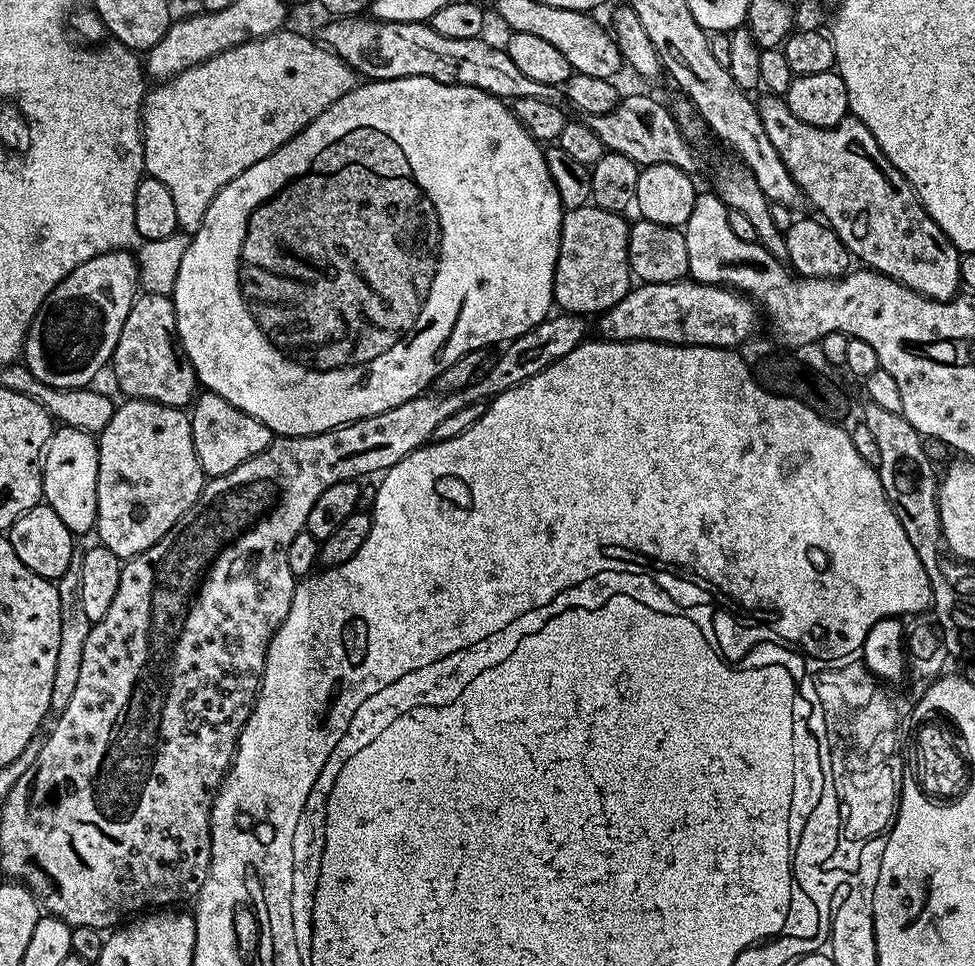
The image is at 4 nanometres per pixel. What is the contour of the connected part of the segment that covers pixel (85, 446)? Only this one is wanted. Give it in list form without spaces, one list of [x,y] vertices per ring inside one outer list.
[[[57,427],[48,439],[42,457],[44,473],[43,499],[66,522],[74,534],[91,533],[96,527],[98,514],[98,440],[93,433],[77,428]]]

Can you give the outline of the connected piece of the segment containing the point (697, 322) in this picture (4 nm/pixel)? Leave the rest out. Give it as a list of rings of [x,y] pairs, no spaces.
[[[685,278],[683,280],[675,280],[674,282],[666,282],[665,284],[640,284],[629,290],[622,298],[622,302],[618,302],[610,310],[599,313],[598,319],[594,324],[601,337],[605,340],[653,340],[659,344],[697,344],[698,346],[706,346],[707,348],[731,348],[739,349],[739,344],[744,344],[752,336],[752,331],[756,328],[756,312],[758,316],[758,308],[755,303],[747,295],[741,294],[739,291],[731,288],[725,288],[719,284],[699,284],[697,280]]]

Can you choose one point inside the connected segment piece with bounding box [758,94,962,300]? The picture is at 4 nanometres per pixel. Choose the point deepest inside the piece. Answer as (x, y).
(841, 170)

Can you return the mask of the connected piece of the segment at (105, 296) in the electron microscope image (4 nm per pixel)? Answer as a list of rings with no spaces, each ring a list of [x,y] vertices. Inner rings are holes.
[[[131,251],[107,252],[101,256],[90,258],[90,262],[82,262],[42,302],[42,306],[34,314],[24,339],[22,363],[46,386],[55,388],[87,388],[92,379],[100,371],[109,367],[114,350],[118,346],[118,334],[122,334],[122,326],[126,322],[126,314],[130,314],[132,303],[138,295],[140,270],[135,255]]]

